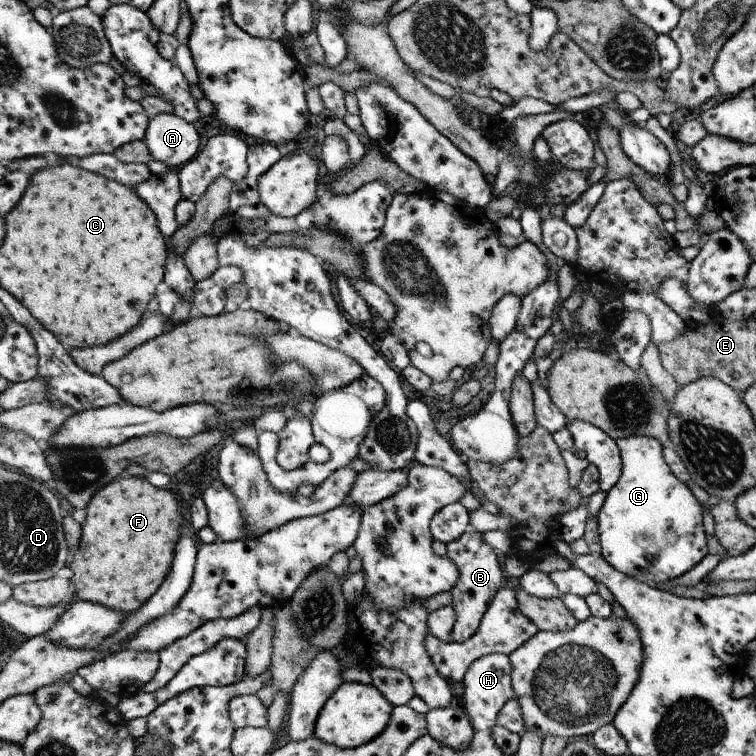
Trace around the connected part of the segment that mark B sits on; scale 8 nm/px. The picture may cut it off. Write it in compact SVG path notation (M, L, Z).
M469 529L458 540L447 543L446 548L446 556L456 564L458 574L460 574L450 593L452 595L451 605L456 615L455 626L452 627L452 641L461 643L476 634L492 599L504 586L506 574L500 567L498 554L482 540L482 533Z

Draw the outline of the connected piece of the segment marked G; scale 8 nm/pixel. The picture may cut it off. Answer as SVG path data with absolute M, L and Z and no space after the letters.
M628 436L616 440L622 457L622 472L616 484L606 493L598 511L598 536L601 556L610 566L642 582L664 583L686 574L709 553L707 535L702 525L704 505L668 466L663 446L652 437Z

